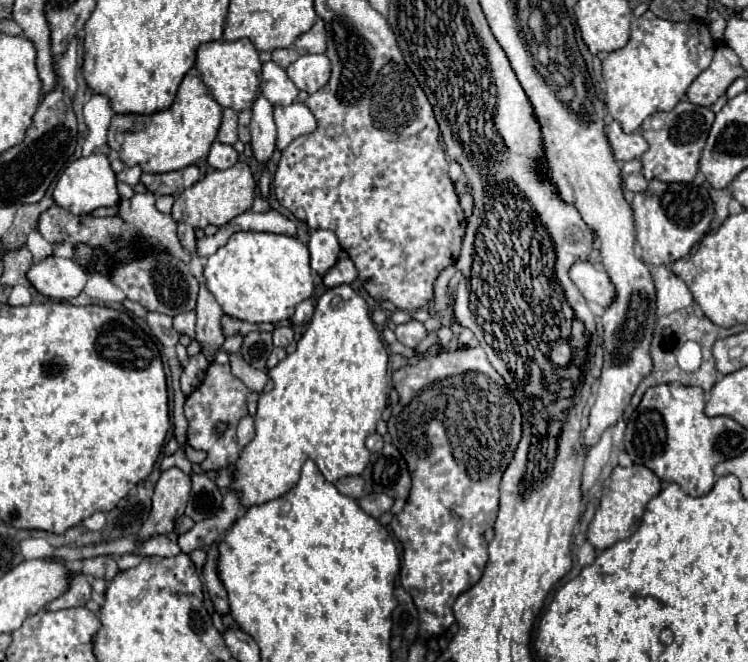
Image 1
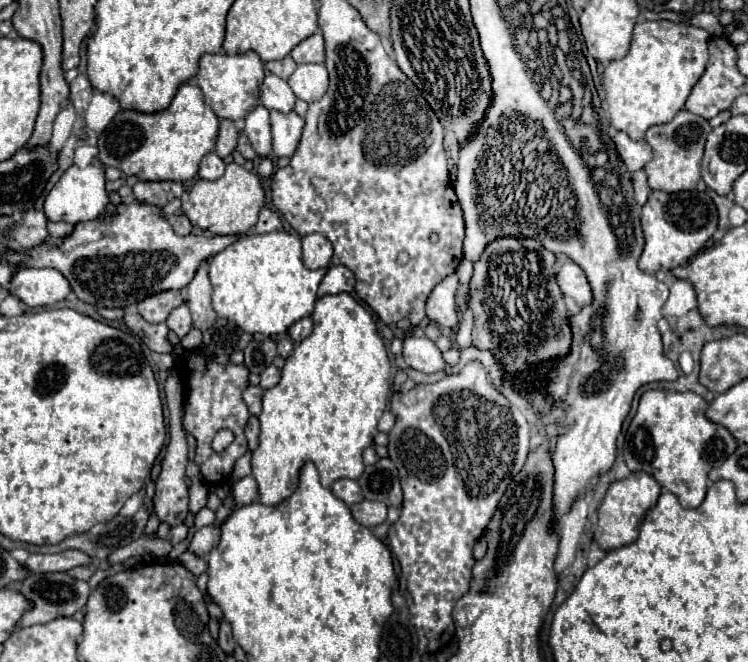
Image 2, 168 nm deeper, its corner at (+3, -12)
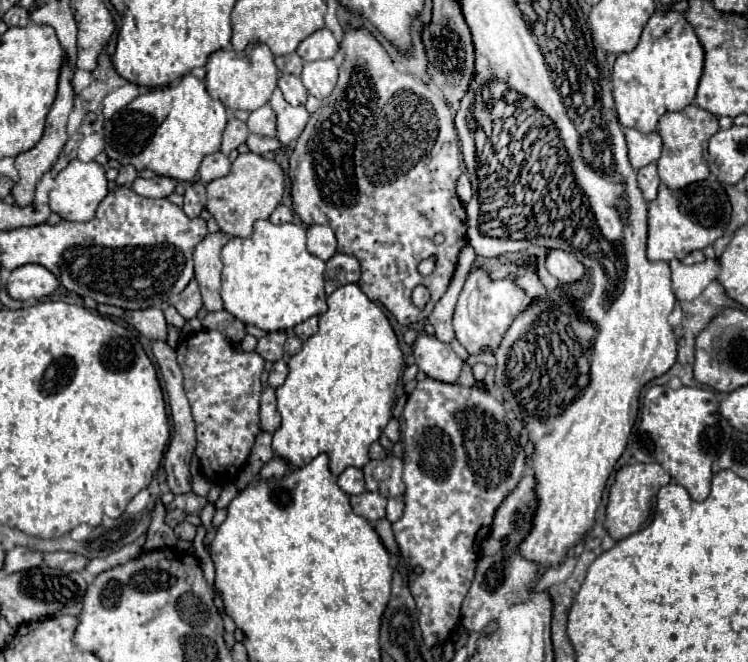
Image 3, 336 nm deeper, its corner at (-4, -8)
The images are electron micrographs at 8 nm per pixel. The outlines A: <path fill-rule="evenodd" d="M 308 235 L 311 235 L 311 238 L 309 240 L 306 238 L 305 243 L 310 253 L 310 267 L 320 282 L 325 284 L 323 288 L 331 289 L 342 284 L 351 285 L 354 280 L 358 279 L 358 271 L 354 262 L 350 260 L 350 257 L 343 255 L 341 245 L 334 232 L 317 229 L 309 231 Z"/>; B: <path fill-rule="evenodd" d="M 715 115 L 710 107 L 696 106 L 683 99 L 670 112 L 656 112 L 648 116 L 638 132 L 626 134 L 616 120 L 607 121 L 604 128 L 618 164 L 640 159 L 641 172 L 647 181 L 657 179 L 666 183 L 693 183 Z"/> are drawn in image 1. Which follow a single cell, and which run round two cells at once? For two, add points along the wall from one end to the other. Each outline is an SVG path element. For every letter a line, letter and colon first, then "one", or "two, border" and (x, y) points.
A: two, border (343, 255), (333, 267), (319, 278)
B: two, border (640, 131), (640, 135), (648, 145), (640, 159)

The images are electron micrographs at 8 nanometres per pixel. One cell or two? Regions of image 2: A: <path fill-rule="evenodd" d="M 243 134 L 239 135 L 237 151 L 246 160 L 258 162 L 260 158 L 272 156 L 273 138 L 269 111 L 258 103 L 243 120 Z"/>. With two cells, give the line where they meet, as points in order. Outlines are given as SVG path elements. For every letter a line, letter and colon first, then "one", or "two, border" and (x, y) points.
A: two, border (244, 132), (250, 145), (259, 158)

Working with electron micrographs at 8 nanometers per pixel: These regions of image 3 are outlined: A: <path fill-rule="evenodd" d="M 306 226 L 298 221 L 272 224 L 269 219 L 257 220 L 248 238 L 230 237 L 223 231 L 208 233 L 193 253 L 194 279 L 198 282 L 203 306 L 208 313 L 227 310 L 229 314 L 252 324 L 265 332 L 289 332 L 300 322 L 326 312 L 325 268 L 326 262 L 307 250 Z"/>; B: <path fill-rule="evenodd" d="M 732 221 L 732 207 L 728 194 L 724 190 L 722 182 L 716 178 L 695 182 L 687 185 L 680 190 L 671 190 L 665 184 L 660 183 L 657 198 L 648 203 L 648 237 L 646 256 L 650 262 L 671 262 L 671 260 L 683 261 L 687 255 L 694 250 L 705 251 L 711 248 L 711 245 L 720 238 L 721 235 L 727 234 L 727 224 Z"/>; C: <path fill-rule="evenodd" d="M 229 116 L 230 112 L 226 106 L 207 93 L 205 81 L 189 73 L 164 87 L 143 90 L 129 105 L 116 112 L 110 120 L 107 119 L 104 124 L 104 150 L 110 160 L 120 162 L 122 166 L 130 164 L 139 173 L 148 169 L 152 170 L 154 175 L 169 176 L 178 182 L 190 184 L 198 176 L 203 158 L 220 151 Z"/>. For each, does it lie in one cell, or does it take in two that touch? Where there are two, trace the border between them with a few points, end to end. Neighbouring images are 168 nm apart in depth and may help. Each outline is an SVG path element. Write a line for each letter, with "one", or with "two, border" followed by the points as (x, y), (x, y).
A: two, border (230, 237), (219, 255), (223, 264), (219, 294), (224, 308)
B: one
C: one

